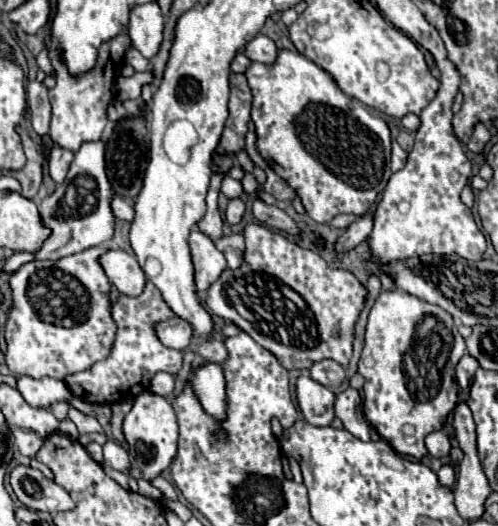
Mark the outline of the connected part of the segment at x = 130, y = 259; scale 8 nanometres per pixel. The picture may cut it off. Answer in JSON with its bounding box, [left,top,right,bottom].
[101,249,147,297]

